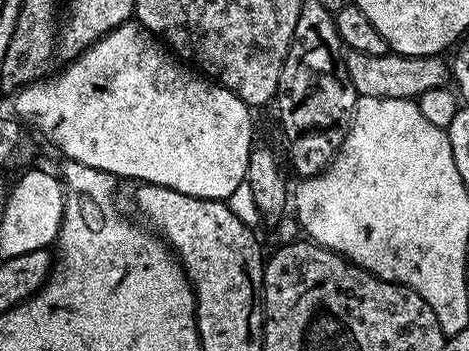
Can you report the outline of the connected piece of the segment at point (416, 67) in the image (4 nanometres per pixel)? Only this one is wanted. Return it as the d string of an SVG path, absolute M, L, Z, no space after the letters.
M348 50L344 55L344 67L350 76L350 84L362 98L378 96L415 100L422 96L422 92L430 92L430 88L435 86L448 86L450 82L449 63L435 54L406 56L389 52L382 56L366 56L362 52Z

